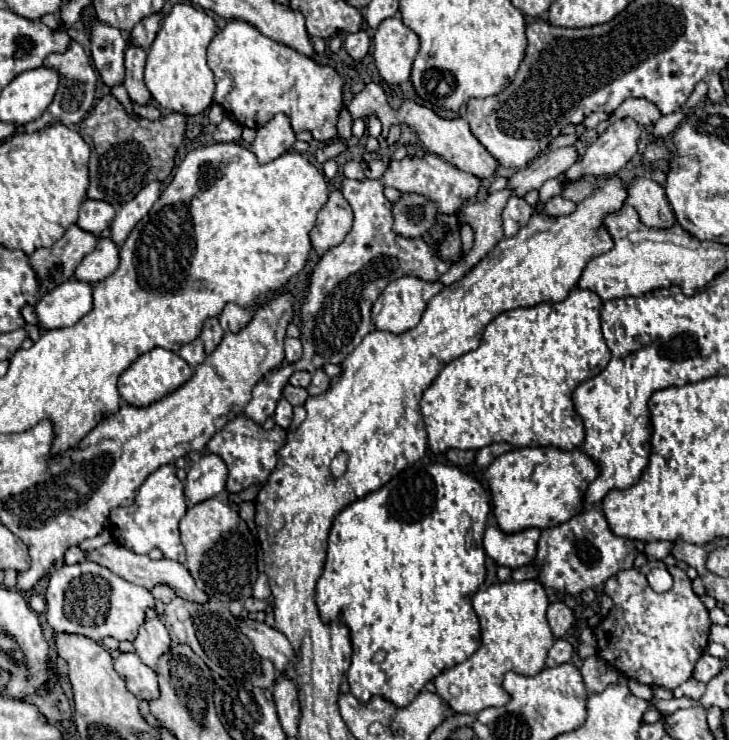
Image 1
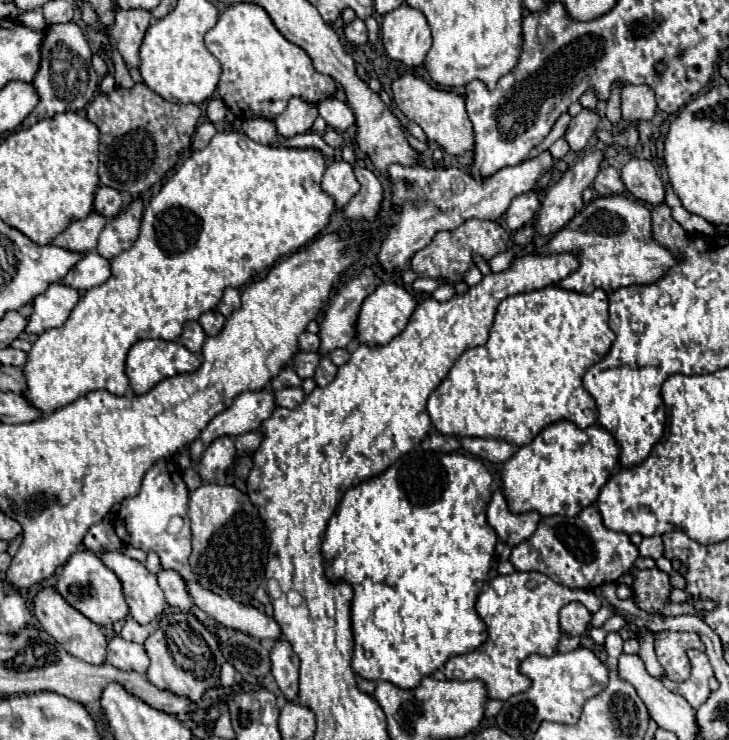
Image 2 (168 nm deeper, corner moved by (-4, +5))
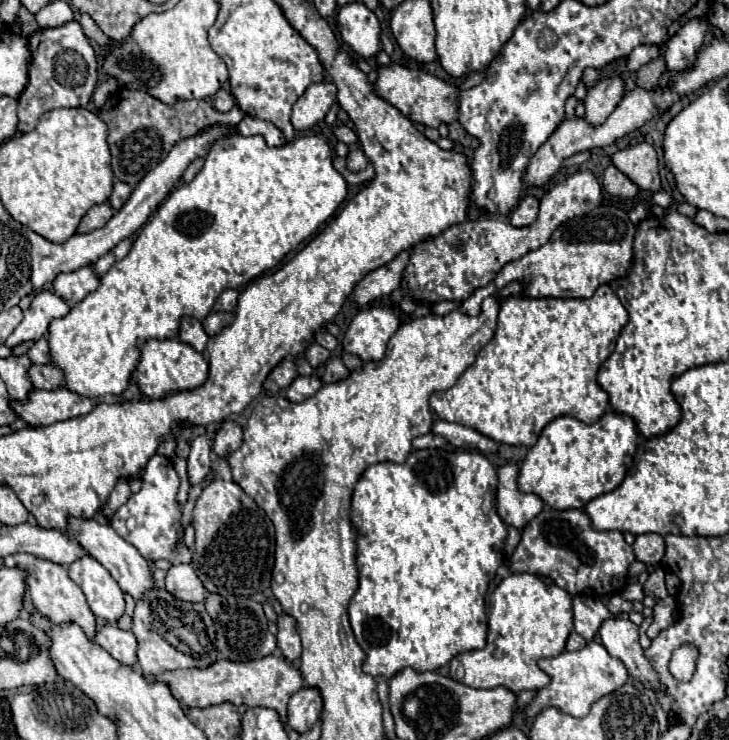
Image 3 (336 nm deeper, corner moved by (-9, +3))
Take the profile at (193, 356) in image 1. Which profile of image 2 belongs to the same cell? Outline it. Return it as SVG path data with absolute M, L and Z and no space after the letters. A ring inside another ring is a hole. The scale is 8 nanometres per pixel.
M190 321L190 323L184 325L184 331L182 331L182 335L180 335L180 343L182 343L184 347L188 347L188 351L200 355L202 345L204 345L204 339L206 339L206 333L204 333L204 329L200 327L198 321Z

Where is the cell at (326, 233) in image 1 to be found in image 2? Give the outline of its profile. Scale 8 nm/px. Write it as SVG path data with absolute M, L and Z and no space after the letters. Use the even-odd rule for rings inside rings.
M338 161L338 163L332 163L324 177L322 177L322 187L328 195L332 195L336 207L342 211L348 201L356 195L356 191L360 189L356 177L354 177L354 171L352 171L352 165L346 163L346 161Z

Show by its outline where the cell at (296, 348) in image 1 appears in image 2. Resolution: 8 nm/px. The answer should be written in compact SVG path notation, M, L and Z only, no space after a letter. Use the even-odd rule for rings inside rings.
M306 331L298 337L298 345L300 345L300 351L318 351L320 339L318 339L318 335L312 335Z

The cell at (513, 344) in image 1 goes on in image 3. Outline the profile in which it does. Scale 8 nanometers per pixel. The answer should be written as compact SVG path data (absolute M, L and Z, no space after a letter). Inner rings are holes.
M599 285L589 299L507 297L499 307L493 339L451 389L431 395L431 407L443 421L471 427L499 443L525 447L533 447L543 427L555 417L569 415L583 423L595 423L609 409L609 395L597 383L597 369L613 353L625 323L627 311L609 285Z

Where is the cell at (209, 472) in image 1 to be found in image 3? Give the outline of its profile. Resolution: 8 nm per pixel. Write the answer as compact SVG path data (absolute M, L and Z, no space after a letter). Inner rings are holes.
M225 419L213 437L213 451L219 457L229 457L241 445L241 441L243 441L241 425L233 419Z

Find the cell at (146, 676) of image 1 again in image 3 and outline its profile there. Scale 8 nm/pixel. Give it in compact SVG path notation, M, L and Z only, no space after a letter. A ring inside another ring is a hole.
M103 625L95 633L95 641L117 661L125 665L137 663L137 639L131 631L123 631L117 625Z

